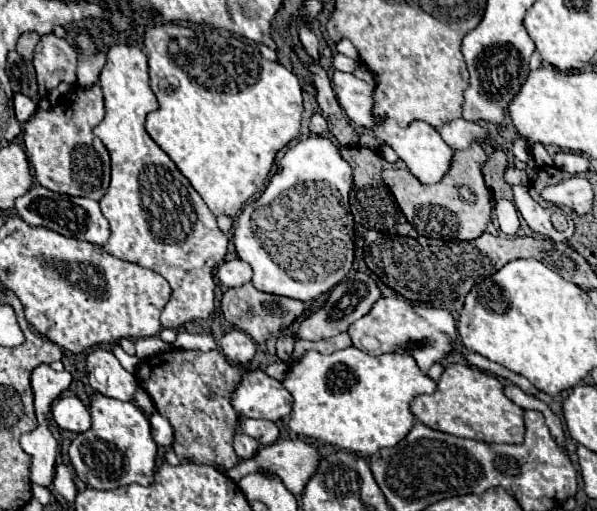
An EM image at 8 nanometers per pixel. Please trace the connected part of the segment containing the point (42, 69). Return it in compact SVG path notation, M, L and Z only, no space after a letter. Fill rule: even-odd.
M42 35L34 49L34 69L38 77L40 95L46 97L60 83L76 81L78 55L76 49L56 35Z

